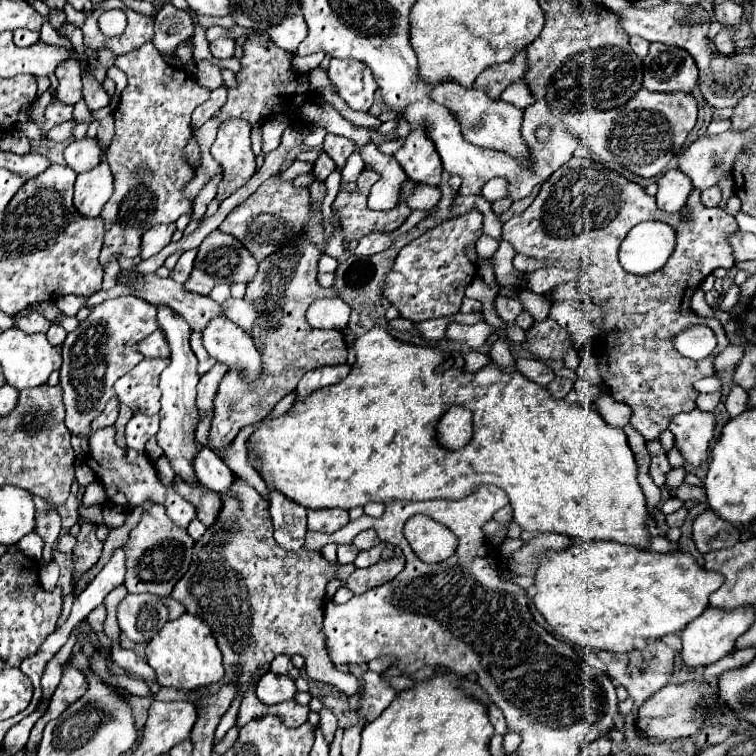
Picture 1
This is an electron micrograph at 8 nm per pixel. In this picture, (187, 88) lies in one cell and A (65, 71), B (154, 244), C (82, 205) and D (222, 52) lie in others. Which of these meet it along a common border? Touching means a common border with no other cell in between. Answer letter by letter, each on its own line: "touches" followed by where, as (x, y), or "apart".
A: apart
B: touches (147, 230)
C: touches (113, 186)
D: apart

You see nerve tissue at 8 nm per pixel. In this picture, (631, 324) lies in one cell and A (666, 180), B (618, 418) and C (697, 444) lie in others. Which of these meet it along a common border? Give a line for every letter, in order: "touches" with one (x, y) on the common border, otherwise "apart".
A: touches (664, 210)
B: touches (625, 403)
C: touches (677, 414)

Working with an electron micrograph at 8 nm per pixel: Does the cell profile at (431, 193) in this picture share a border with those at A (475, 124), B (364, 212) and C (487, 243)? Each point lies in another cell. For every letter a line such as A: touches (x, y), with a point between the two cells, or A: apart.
A: apart
B: touches (409, 196)
C: apart

